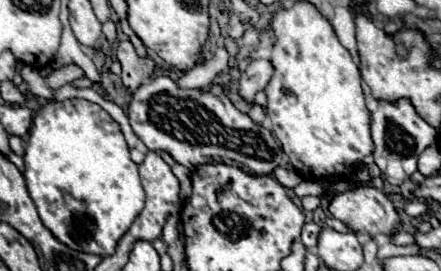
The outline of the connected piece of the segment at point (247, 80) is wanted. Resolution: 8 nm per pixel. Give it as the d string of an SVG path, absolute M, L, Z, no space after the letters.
M254 60L254 64L250 64L240 78L240 84L238 84L240 96L252 102L254 94L266 88L272 74L274 74L274 66L270 60Z

